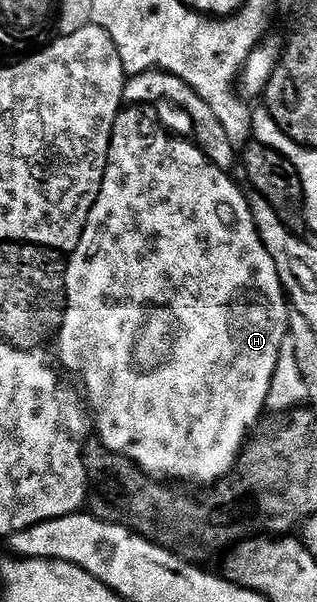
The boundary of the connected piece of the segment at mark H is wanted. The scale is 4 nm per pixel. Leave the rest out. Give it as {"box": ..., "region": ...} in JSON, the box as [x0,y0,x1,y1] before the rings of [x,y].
{"box":[56,105,292,485],"region":[[[126,105],[118,112],[98,200],[92,205],[92,213],[86,228],[82,230],[80,245],[76,245],[76,249],[68,255],[66,304],[70,308],[70,315],[67,315],[67,323],[56,336],[56,344],[63,365],[75,371],[86,386],[85,394],[88,396],[88,407],[92,412],[97,438],[109,451],[132,459],[140,470],[159,481],[177,481],[182,485],[214,485],[222,481],[220,479],[230,470],[229,475],[235,470],[234,465],[239,462],[238,455],[244,450],[251,434],[250,426],[267,410],[266,398],[276,373],[276,361],[282,352],[283,343],[288,339],[292,308],[276,273],[276,261],[272,261],[268,249],[264,249],[264,241],[260,241],[247,192],[242,192],[229,179],[231,176],[221,171],[202,152],[202,148],[189,138],[173,139],[166,135],[154,111],[157,110],[150,105]]]}

